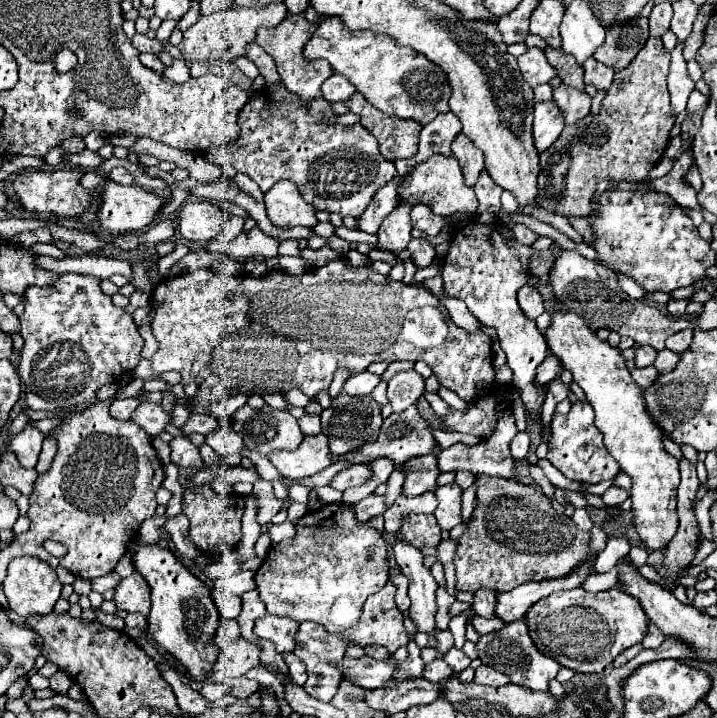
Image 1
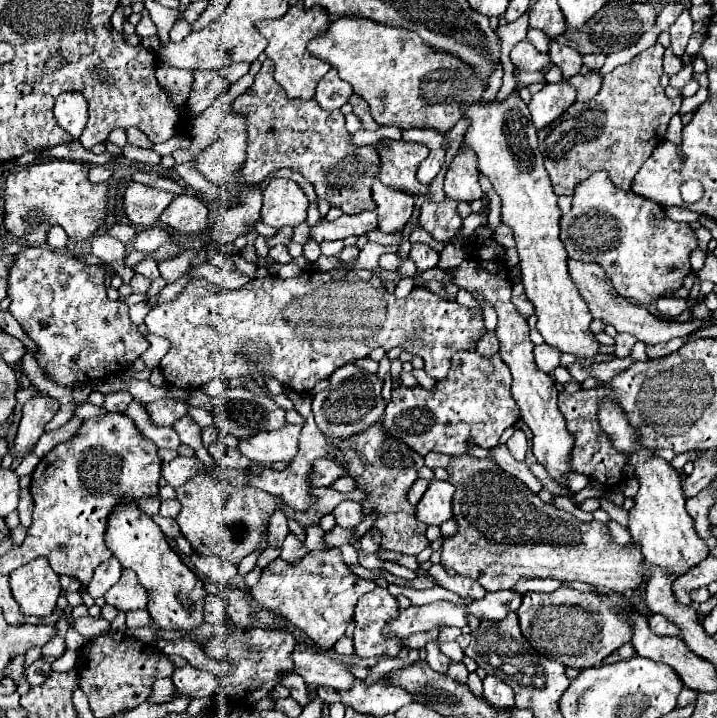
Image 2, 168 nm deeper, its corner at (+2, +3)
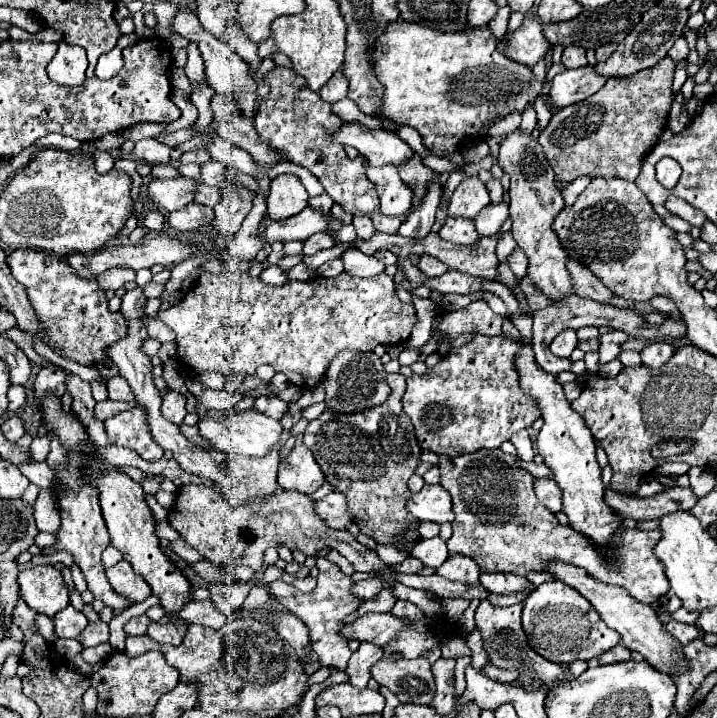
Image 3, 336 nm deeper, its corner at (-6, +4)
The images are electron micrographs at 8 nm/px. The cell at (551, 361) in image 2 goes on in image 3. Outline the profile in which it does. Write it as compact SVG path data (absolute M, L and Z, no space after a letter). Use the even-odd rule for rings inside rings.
M566 329L562 331L552 343L550 343L550 351L558 357L570 357L570 353L574 351L574 347L578 345L578 339L576 339L576 331L572 329Z

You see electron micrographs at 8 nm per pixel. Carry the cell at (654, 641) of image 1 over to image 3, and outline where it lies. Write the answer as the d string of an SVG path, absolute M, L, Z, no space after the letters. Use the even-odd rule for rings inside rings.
M670 619L666 623L666 629L680 641L680 643L688 643L688 641L694 641L698 637L698 629L694 625L686 625L686 623L680 623L680 621L674 621Z

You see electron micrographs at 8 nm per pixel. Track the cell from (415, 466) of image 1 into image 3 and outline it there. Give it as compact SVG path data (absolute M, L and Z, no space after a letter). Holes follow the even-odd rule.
M396 373L386 379L392 393L384 405L362 413L334 413L332 409L326 409L318 419L308 423L304 445L324 469L326 481L348 497L350 515L360 531L370 535L376 543L392 545L392 537L400 533L404 525L416 521L406 509L410 497L406 483L420 463L422 447L418 445L412 423L400 405L406 377Z

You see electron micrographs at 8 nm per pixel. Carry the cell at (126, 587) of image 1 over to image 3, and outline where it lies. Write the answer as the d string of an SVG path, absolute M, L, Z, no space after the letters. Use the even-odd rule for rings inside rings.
M124 559L114 567L106 569L106 577L112 589L122 597L128 597L132 603L142 603L150 597L150 585L140 575L136 575L132 565Z

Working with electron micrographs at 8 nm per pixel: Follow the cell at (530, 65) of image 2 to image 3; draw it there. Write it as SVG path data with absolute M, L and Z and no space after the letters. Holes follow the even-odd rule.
M526 17L522 27L512 35L510 47L508 47L508 57L516 63L530 65L530 69L546 55L550 49L542 25L538 21L532 21L532 17Z

